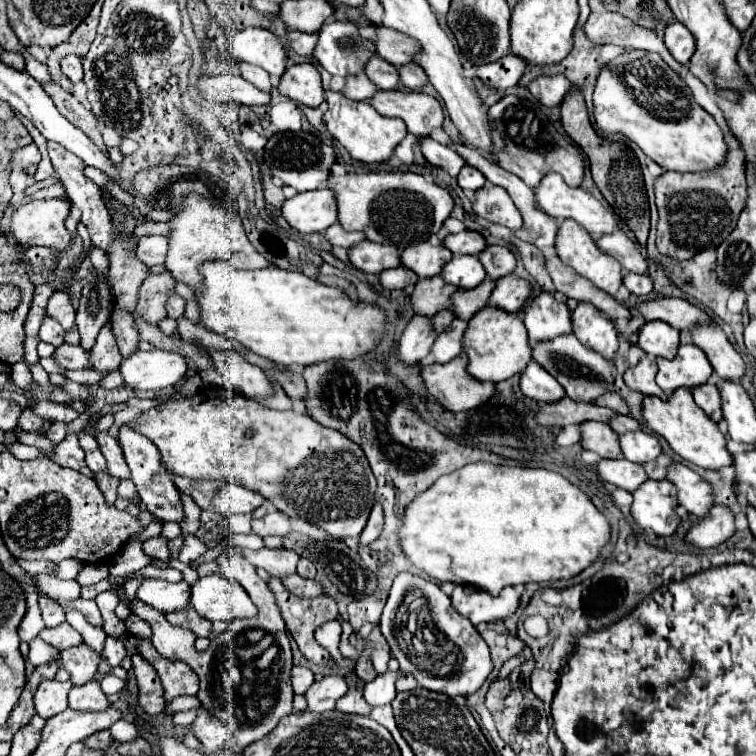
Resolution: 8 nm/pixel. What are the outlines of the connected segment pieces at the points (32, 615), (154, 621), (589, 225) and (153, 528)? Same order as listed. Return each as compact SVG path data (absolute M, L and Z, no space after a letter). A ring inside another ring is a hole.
M26 591L26 615L20 621L18 635L22 641L32 641L44 629L44 621L38 609L38 595L34 591Z
M230 545L218 559L220 563L220 571L222 575L226 575L228 579L234 579L238 581L246 593L250 595L252 603L258 607L258 615L252 617L252 619L234 619L228 629L224 633L220 633L218 637L210 639L210 647L206 651L196 651L195 640L196 636L192 631L186 631L180 627L174 627L171 625L164 614L156 609L150 609L152 607L142 603L139 600L130 599L132 604L128 606L130 611L150 624L152 629L152 643L154 647L158 649L160 655L164 657L170 657L170 659L182 659L186 661L200 677L200 691L198 691L198 699L202 703L202 707L216 715L224 725L230 727L230 741L228 741L228 747L234 751L234 753L242 753L250 743L266 737L266 733L270 733L282 717L288 717L294 709L292 709L292 699L294 699L294 693L292 693L292 685L290 685L290 669L292 669L292 651L290 651L290 641L288 641L288 631L286 631L286 625L282 621L282 615L280 615L280 609L278 609L278 603L276 603L276 597L272 593L272 589L268 587L266 581L262 581L256 573L256 569L242 559L240 555L240 549L236 545Z
M546 173L546 177L542 177L540 185L534 189L534 203L536 203L538 209L548 213L550 217L578 221L592 237L612 233L614 227L616 227L616 217L598 199L594 199L588 191L582 191L580 187L576 187L576 189L568 187L562 181L562 177L558 177L558 173Z
M154 521L154 523L150 523L144 531L140 531L138 535L134 535L132 539L138 539L138 541L146 541L146 539L152 539L152 537L156 537L156 535L160 535L160 531L162 531L162 521Z

